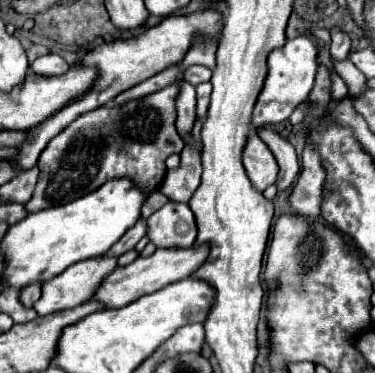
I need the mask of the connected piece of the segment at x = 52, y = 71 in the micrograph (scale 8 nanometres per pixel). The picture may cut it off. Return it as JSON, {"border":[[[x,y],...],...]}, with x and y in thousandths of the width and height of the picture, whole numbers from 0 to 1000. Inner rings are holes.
{"border":[[[128,142],[128,147],[112,147],[101,153],[91,169],[85,169],[85,190],[101,196],[101,201],[165,201],[187,185],[187,174],[149,142]]]}

